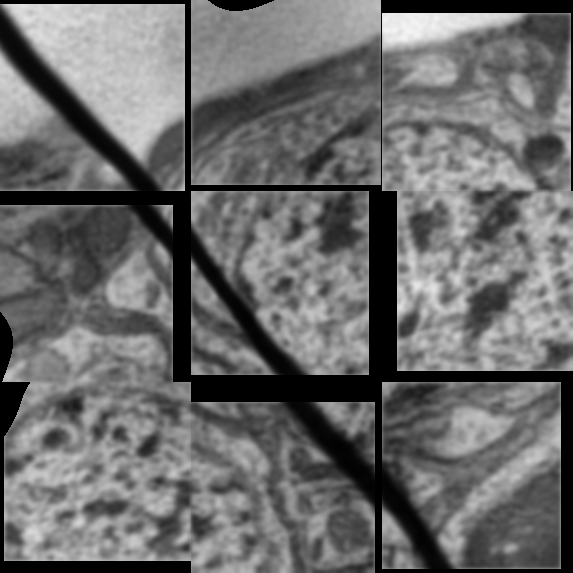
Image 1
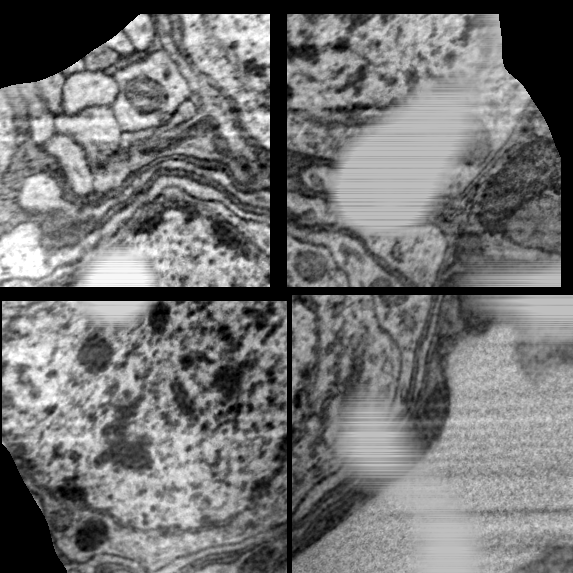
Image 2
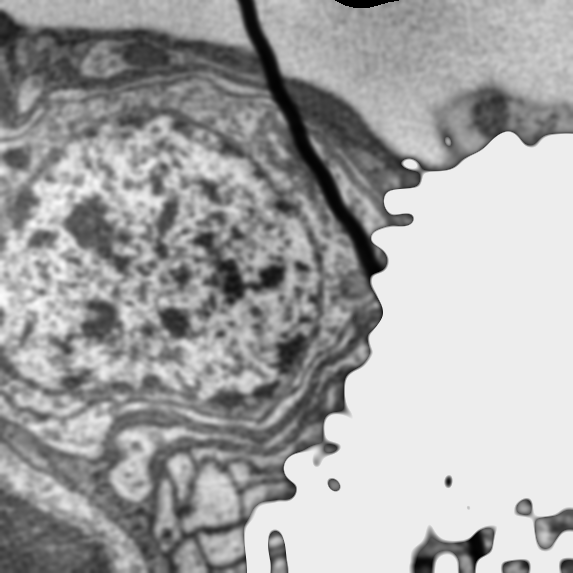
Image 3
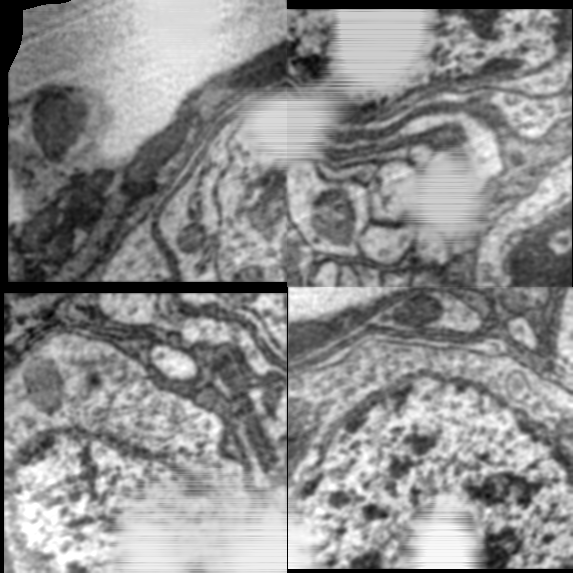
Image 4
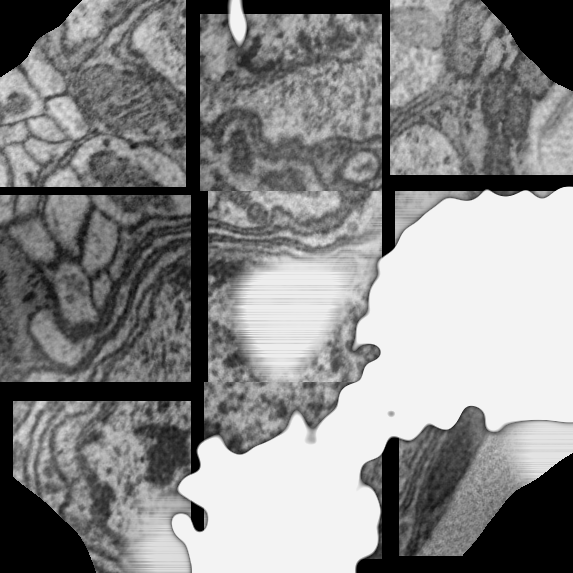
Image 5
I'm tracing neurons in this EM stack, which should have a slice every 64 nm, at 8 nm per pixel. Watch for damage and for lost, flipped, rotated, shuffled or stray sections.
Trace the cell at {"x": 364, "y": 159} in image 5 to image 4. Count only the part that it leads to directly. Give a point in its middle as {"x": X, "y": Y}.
{"x": 177, "y": 365}

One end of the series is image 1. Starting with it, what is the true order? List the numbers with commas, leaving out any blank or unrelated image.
1, 2, 3, 4, 5

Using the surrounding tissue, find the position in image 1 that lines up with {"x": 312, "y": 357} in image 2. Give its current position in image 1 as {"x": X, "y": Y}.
{"x": 256, "y": 229}

